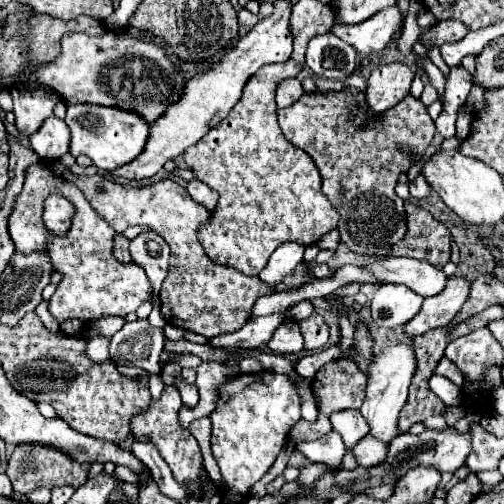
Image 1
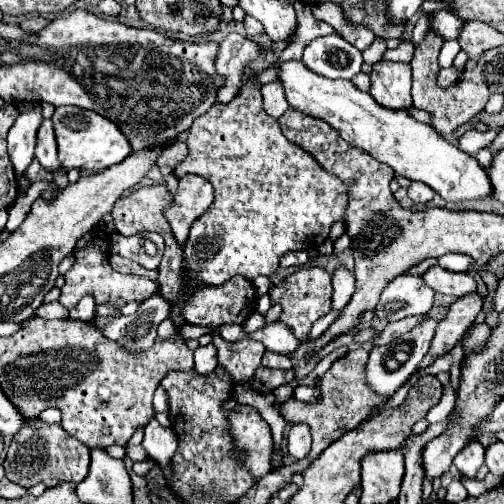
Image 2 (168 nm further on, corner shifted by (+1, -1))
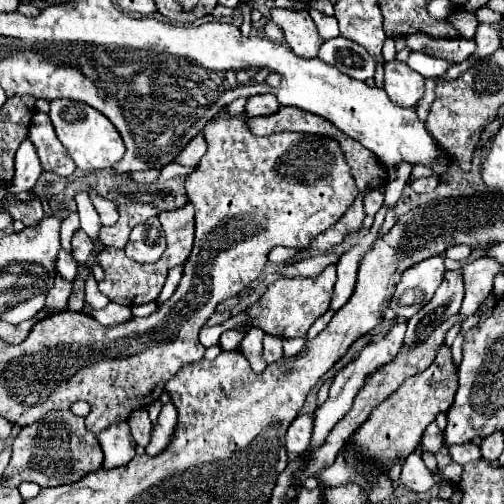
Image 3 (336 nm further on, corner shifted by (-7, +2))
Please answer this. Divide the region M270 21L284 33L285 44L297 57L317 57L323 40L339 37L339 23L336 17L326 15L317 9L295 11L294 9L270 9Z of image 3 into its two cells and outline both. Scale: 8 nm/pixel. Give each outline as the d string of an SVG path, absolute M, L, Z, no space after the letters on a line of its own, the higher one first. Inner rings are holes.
M275 6L270 9L270 21L282 29L285 44L297 57L317 57L323 40L319 37L316 24L308 11L281 9Z
M314 8L308 9L308 14L314 20L319 37L321 37L322 40L328 40L340 36L339 23L336 17L326 15Z

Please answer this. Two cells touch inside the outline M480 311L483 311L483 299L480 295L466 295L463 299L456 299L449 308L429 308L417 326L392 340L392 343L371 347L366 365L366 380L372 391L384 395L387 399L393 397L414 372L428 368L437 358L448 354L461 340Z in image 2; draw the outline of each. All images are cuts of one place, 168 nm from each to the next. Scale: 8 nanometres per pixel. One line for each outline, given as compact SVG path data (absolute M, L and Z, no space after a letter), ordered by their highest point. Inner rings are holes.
M478 293L456 299L450 305L449 312L440 325L430 343L430 349L423 360L418 363L415 372L428 368L437 358L448 354L461 340L464 332L471 326L475 318L483 311L483 299Z
M446 306L429 308L428 312L423 315L421 322L412 330L399 338L395 338L392 343L381 345L380 347L371 347L366 365L366 380L368 385L372 387L372 391L384 395L387 399L396 394L396 391L412 377L418 363L426 356L436 333L436 327L440 325L448 312L449 308L446 308Z

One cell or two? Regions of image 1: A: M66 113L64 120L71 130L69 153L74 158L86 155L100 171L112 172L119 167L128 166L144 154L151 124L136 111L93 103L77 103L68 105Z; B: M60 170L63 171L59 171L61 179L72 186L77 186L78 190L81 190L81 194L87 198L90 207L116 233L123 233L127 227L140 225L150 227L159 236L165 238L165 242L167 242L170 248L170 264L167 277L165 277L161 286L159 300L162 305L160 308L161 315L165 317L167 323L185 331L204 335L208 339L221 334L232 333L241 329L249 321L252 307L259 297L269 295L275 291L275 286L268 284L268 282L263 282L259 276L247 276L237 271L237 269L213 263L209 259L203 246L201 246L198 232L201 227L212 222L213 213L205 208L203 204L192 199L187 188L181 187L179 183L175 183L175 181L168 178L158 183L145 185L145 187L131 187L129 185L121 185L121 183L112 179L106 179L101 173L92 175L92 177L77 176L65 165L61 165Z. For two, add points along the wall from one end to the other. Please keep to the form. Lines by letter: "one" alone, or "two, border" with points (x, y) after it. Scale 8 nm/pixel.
A: one
B: one

